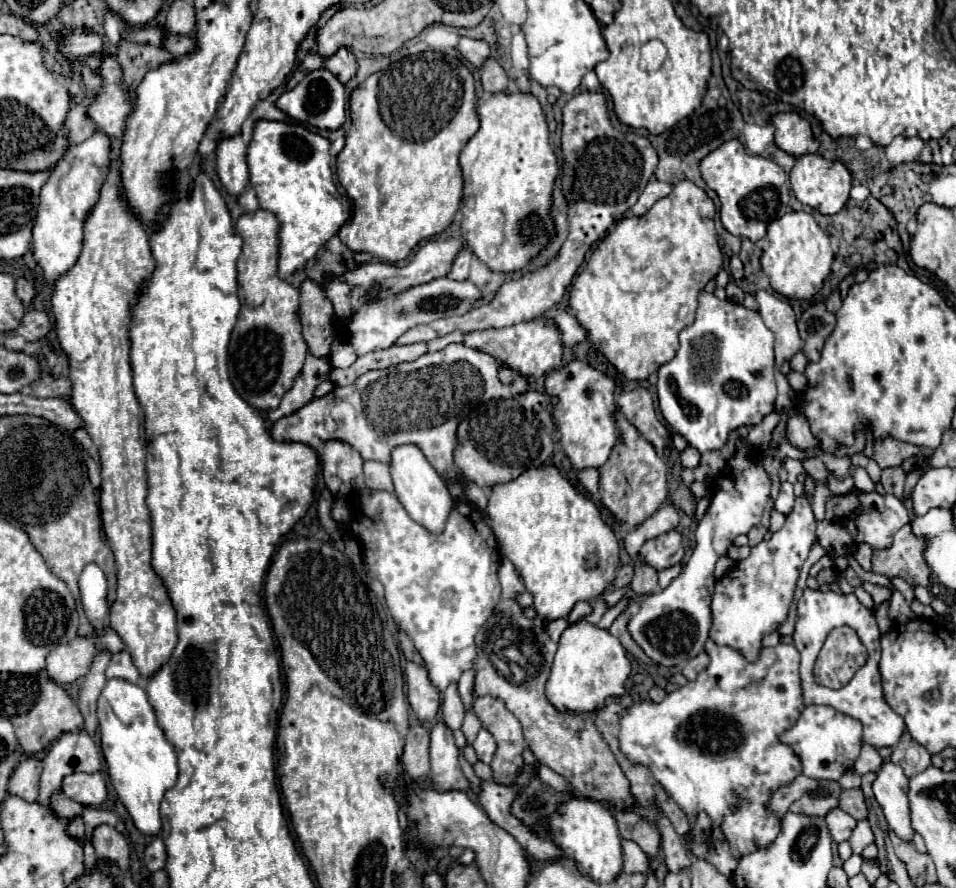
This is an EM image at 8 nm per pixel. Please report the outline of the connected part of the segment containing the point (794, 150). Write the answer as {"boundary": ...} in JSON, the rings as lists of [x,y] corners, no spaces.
{"boundary":[[[778,113],[772,117],[776,127],[776,145],[786,153],[800,157],[806,153],[818,153],[820,141],[812,133],[812,125],[798,113]]]}

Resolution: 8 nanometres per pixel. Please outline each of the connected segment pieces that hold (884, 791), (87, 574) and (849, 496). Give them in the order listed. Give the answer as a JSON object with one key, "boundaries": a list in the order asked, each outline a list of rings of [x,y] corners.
{"boundaries":[[[[884,763],[874,781],[874,795],[882,807],[890,829],[904,841],[912,843],[914,829],[910,825],[910,805],[908,805],[908,777],[900,765]]],[[[90,563],[88,567],[84,567],[80,575],[80,597],[84,613],[96,631],[104,627],[108,617],[106,595],[108,595],[106,577],[96,563]]],[[[856,487],[844,495],[832,495],[826,501],[826,519],[840,521],[844,525],[844,529],[850,533],[854,543],[868,543],[874,551],[890,547],[894,533],[900,527],[904,527],[906,523],[910,523],[910,515],[898,497],[894,497],[890,493],[880,495],[876,491],[866,493]]]]}

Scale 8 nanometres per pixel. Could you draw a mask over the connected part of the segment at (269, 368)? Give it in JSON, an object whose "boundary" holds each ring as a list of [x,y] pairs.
{"boundary":[[[258,209],[254,215],[242,215],[236,221],[236,235],[242,237],[242,253],[238,257],[238,295],[242,301],[242,309],[238,315],[238,323],[232,331],[230,339],[230,381],[236,393],[258,411],[272,411],[280,405],[284,393],[292,387],[298,377],[304,359],[308,355],[308,345],[304,343],[300,317],[298,317],[298,289],[288,281],[282,281],[276,273],[278,267],[278,221],[272,213]]]}

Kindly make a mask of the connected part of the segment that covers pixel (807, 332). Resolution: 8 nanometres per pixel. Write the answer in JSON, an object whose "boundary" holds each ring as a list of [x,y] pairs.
{"boundary":[[[816,303],[814,307],[806,309],[800,315],[798,329],[800,329],[802,339],[806,341],[802,351],[808,357],[808,361],[820,359],[820,351],[824,347],[824,341],[832,333],[834,325],[836,325],[836,317],[826,311],[824,303]]]}

